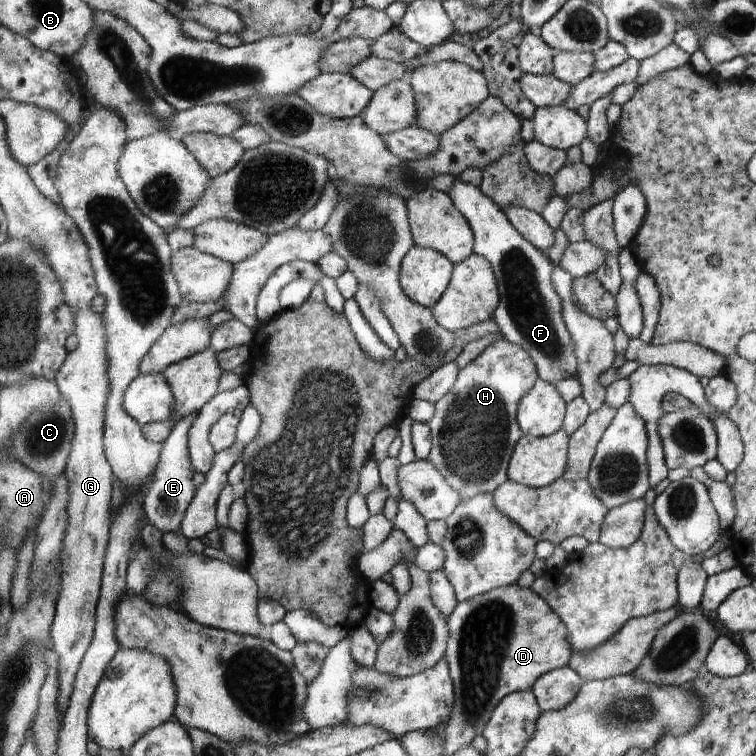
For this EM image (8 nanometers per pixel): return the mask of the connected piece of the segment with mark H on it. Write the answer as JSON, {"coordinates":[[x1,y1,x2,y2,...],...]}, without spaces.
{"coordinates":[[504,339,503,341,497,341,489,345,471,364,462,368,452,391,436,404,435,416,431,419,431,422,428,422,429,428,432,428,433,435,432,451,430,454,431,460,439,469,439,472,443,474,445,480,447,480,455,490,460,492,462,500,475,498,481,493,494,493,504,482,509,480,508,468,512,462,513,453,516,450,517,443,525,436,525,432,523,432,518,421,518,408,520,407,521,400,532,391,532,388,536,386,536,382,539,378,540,374,531,354,524,348,521,348,521,345,513,344,507,339]]}

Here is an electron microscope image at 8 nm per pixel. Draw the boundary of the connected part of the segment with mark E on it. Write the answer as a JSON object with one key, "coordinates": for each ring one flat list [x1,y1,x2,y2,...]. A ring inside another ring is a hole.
{"coordinates":[[199,412,179,419,173,427,169,438,164,441,164,449,160,456,153,480,148,484,148,491,144,496,144,512,148,522,156,526,163,534,181,532,181,523,185,513,195,498,197,486,194,481,194,468,189,454,189,435,193,423,197,420]]}

